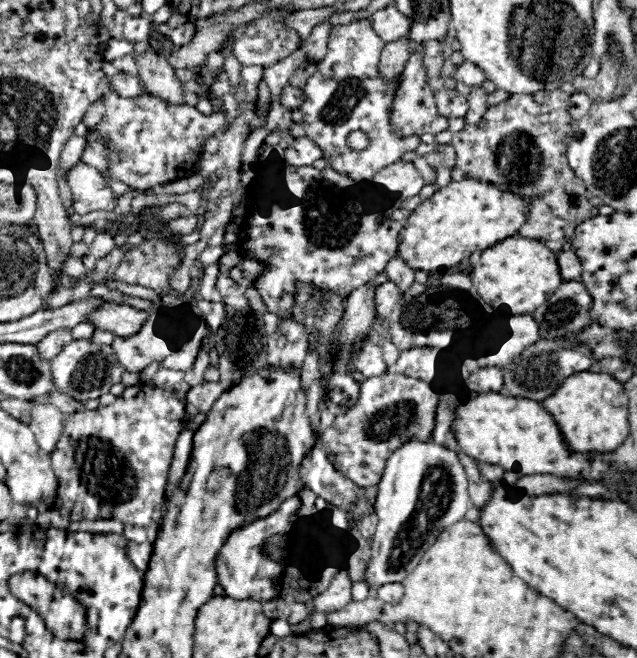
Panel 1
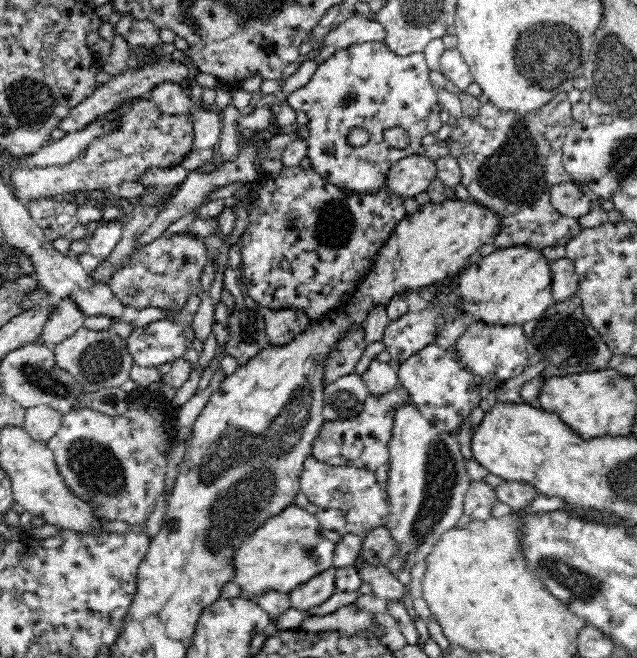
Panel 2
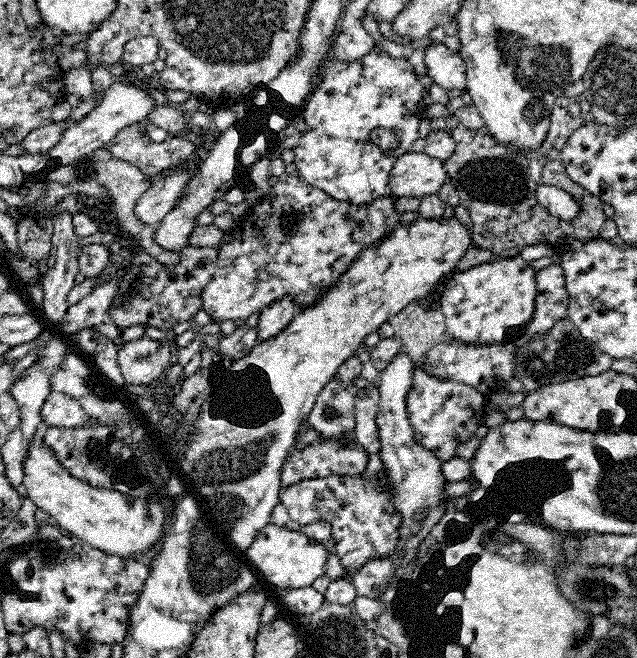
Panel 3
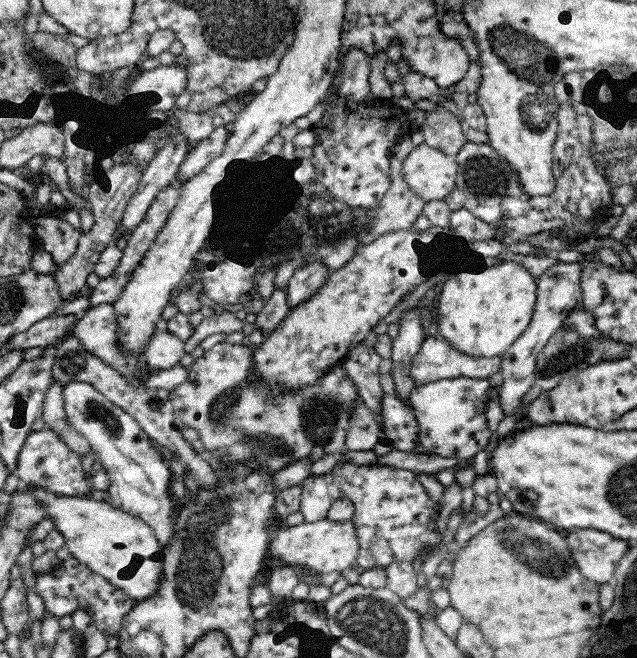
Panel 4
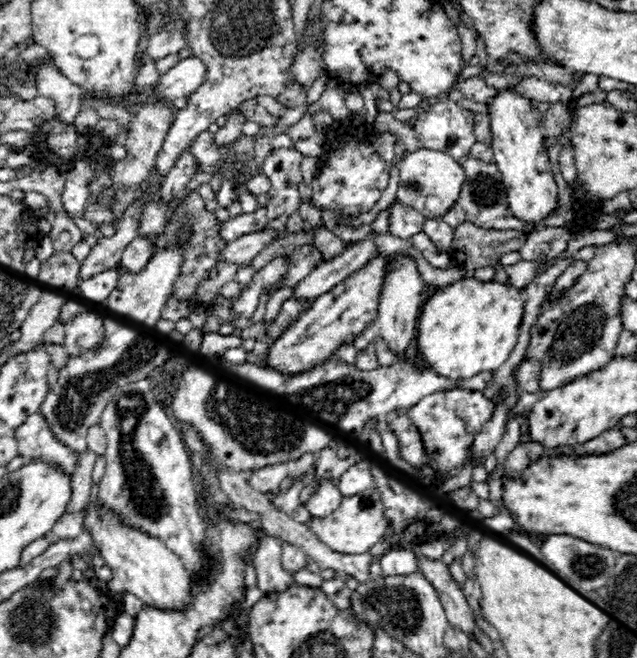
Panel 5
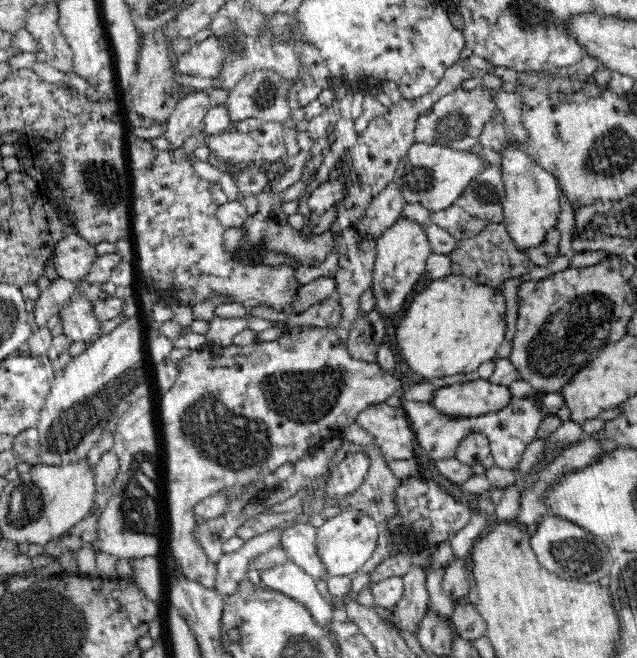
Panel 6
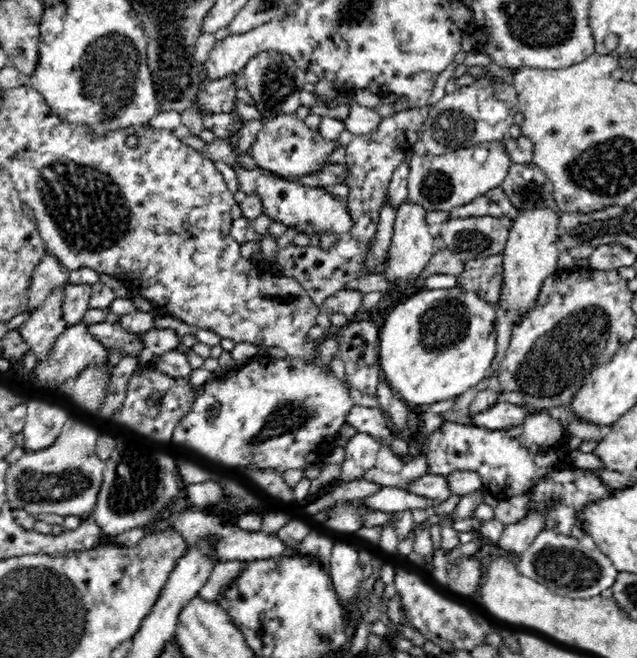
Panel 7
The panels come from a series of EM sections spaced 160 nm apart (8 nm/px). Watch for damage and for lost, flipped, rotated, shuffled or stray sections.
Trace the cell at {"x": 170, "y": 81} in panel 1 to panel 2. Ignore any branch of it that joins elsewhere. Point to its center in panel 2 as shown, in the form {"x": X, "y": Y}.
{"x": 174, "y": 99}

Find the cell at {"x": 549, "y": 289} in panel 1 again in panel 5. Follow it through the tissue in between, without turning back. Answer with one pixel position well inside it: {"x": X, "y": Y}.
{"x": 468, "y": 328}

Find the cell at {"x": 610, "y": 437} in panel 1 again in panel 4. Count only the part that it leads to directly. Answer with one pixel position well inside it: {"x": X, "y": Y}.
{"x": 602, "y": 394}

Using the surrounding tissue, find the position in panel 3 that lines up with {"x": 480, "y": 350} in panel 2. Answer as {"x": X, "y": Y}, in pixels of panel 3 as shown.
{"x": 472, "y": 356}

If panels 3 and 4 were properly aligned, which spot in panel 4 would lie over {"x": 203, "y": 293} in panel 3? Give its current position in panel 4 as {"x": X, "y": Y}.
{"x": 218, "y": 281}

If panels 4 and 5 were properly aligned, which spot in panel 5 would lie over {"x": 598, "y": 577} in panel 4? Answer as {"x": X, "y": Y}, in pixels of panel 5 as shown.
{"x": 594, "y": 585}

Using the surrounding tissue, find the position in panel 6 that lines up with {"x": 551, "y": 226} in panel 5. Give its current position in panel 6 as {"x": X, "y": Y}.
{"x": 548, "y": 224}

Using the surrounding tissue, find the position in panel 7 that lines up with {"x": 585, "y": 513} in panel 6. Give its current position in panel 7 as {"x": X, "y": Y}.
{"x": 583, "y": 530}

